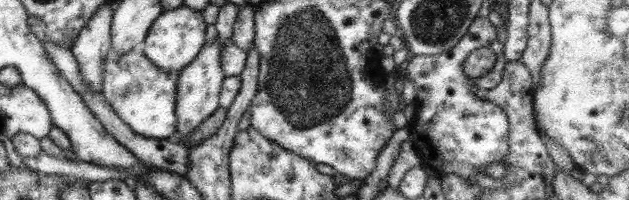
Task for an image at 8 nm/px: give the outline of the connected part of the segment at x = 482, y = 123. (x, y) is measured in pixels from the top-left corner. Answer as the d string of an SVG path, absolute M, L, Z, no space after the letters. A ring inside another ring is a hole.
M478 17L470 23L467 32L463 35L459 42L455 43L451 49L442 51L437 55L414 55L405 67L406 74L409 75L411 83L415 90L415 98L412 105L415 110L412 122L407 124L407 131L411 137L415 150L421 158L423 165L429 165L437 173L437 176L443 177L445 175L457 175L473 181L475 175L486 175L485 167L487 164L495 163L495 161L502 162L508 151L508 119L500 107L497 107L490 101L478 98L471 91L471 87L477 87L477 90L488 90L495 87L496 83L500 82L501 73L506 63L502 45L496 39L496 29L487 20L487 18ZM479 47L491 49L495 53L495 63L493 67L481 75L477 80L469 80L463 74L463 61L465 57Z

